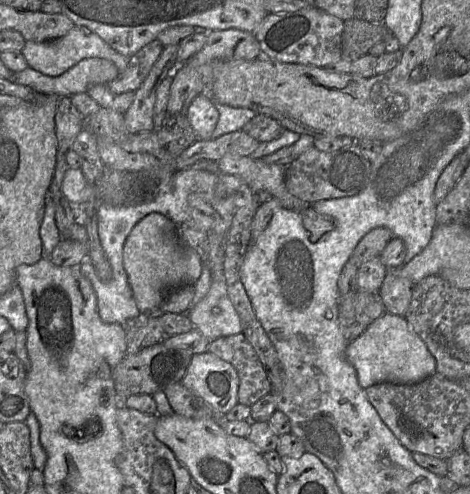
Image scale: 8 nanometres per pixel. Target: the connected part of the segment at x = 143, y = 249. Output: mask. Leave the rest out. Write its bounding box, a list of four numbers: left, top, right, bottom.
[123,213,203,316]

